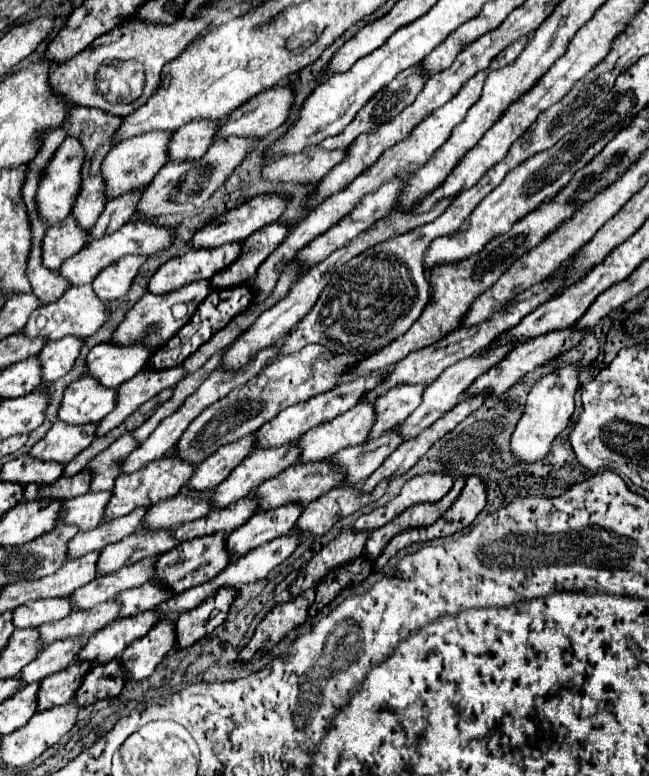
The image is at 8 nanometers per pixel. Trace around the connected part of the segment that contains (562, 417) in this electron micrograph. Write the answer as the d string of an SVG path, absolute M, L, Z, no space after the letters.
M562 366L558 372L552 372L544 378L540 378L526 400L526 408L524 414L520 418L520 422L516 424L516 430L512 434L512 456L516 456L516 460L526 462L526 464L534 464L540 462L548 456L554 438L568 426L570 416L574 412L574 394L578 388L578 370L574 366Z

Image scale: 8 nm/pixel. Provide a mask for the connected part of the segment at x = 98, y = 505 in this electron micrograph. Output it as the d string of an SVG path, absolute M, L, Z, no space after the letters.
M86 492L78 498L64 500L58 522L76 524L84 532L92 530L102 522L108 500L110 500L110 492Z

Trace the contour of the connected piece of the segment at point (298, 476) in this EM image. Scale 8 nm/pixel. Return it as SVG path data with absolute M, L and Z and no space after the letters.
M324 460L324 462L318 462L318 464L296 462L290 468L286 468L280 476L276 476L272 480L266 480L256 490L258 510L272 510L272 508L280 508L280 506L286 506L286 504L308 504L308 502L318 500L320 496L328 494L332 488L336 488L342 478L344 478L344 474L334 470L330 466L330 460Z

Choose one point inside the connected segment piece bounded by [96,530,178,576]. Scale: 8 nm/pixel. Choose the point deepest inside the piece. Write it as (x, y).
(136, 546)

